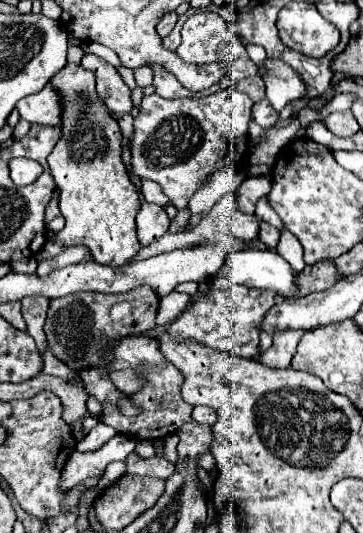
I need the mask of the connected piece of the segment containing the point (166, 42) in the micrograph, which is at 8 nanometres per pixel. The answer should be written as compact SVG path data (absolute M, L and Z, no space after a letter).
M176 24L174 30L172 30L166 38L162 38L162 46L164 46L164 48L168 48L168 50L176 50L176 48L178 48L178 44L180 44L180 40L182 40L182 38L180 38L180 28L182 28L182 26Z

